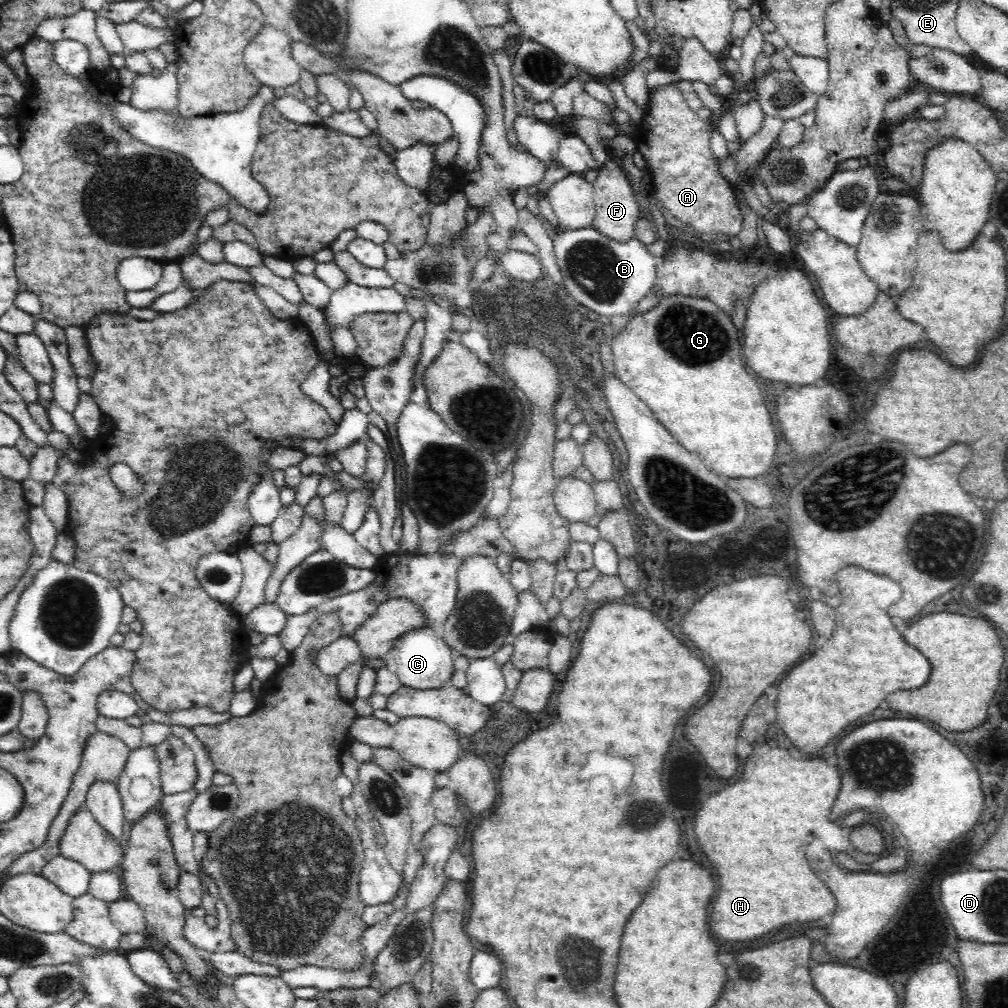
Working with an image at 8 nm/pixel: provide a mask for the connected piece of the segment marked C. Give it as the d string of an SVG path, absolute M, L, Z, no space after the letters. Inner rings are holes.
M429 626L406 632L398 637L385 656L385 667L394 672L403 686L426 690L440 688L450 681L453 675L453 662L456 650L446 641L436 636Z

